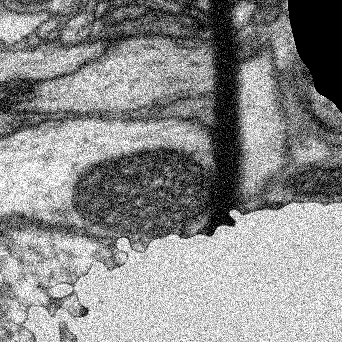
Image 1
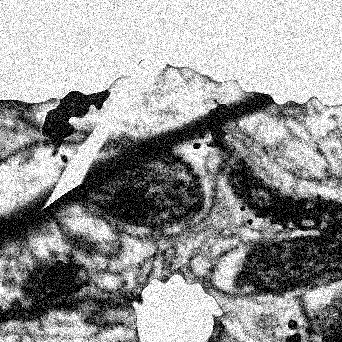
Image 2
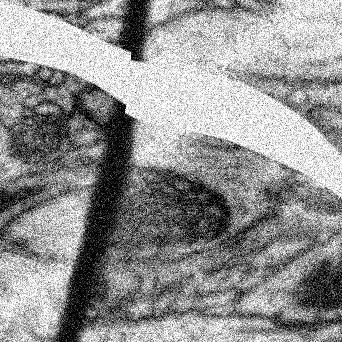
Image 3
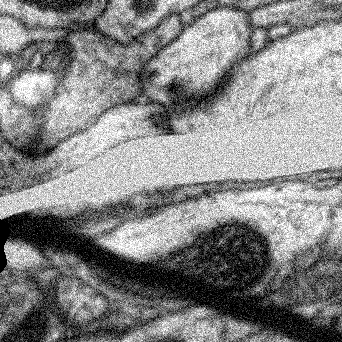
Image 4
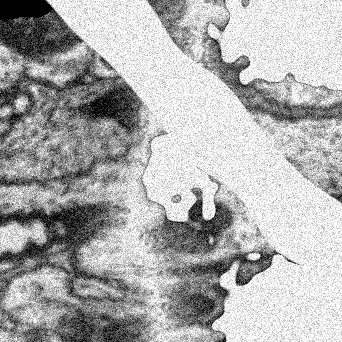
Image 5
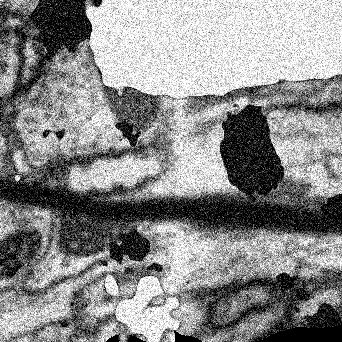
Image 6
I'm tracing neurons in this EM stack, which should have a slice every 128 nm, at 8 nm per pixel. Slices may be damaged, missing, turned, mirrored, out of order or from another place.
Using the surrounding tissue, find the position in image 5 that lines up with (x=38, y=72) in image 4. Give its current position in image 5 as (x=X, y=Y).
(x=12, y=115)

